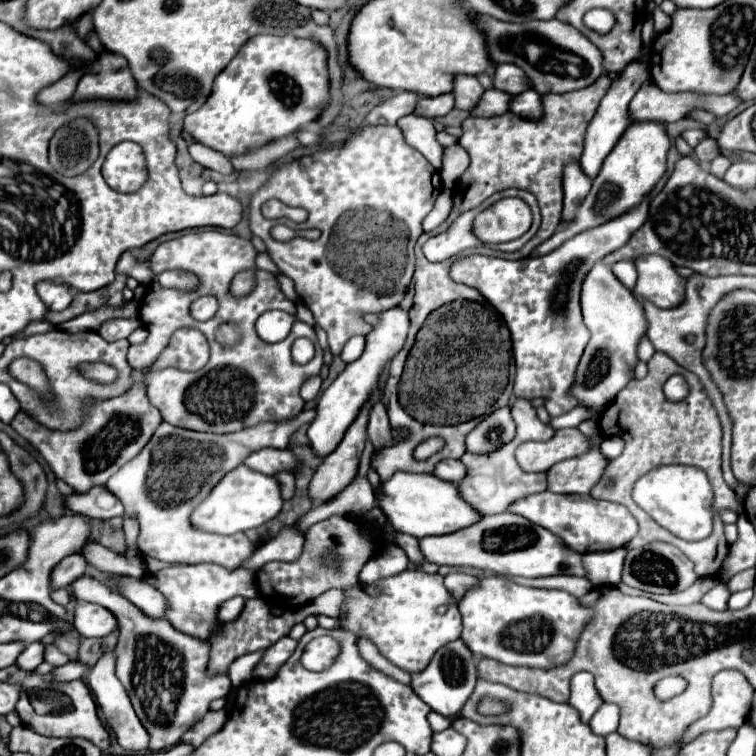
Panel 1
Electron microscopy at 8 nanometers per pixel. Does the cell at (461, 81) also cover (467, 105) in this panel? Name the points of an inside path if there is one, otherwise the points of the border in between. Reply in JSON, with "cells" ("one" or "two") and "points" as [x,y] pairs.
{"cells":"one","points":[[461,93]]}

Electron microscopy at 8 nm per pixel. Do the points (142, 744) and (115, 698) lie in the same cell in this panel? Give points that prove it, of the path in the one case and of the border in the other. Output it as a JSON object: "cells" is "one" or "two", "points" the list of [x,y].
{"cells":"one","points":[[138,732]]}

